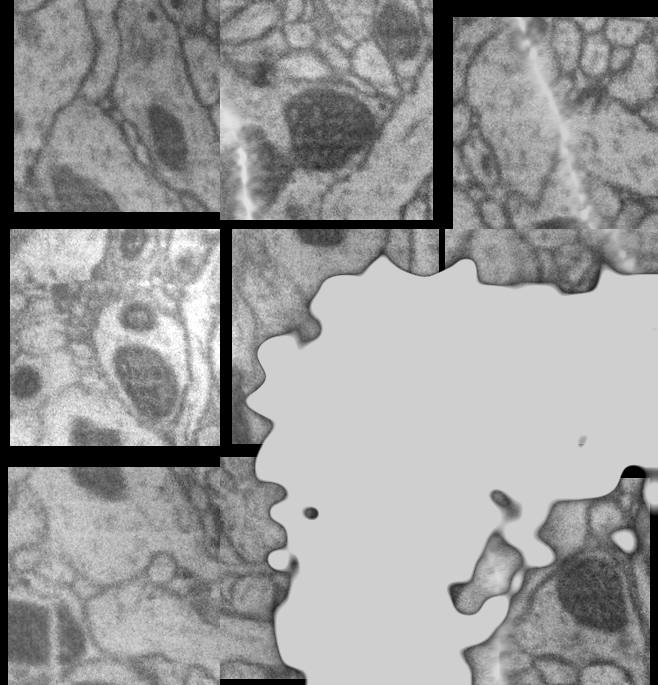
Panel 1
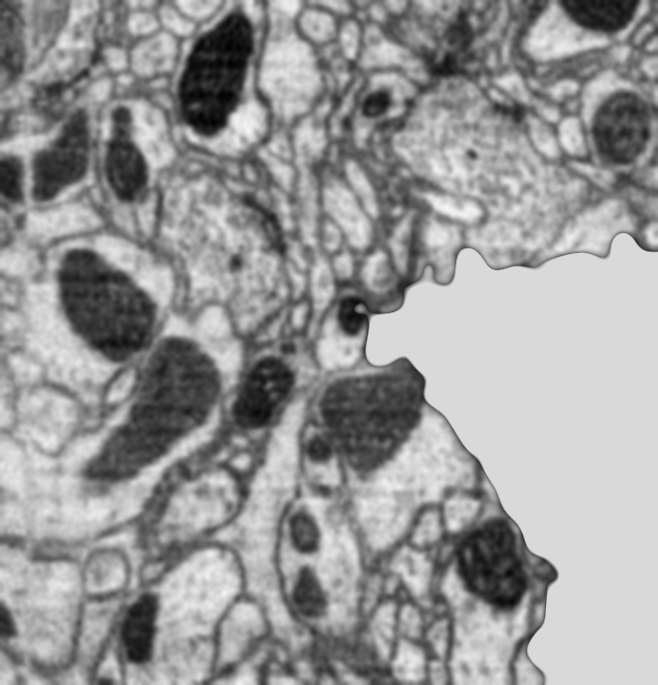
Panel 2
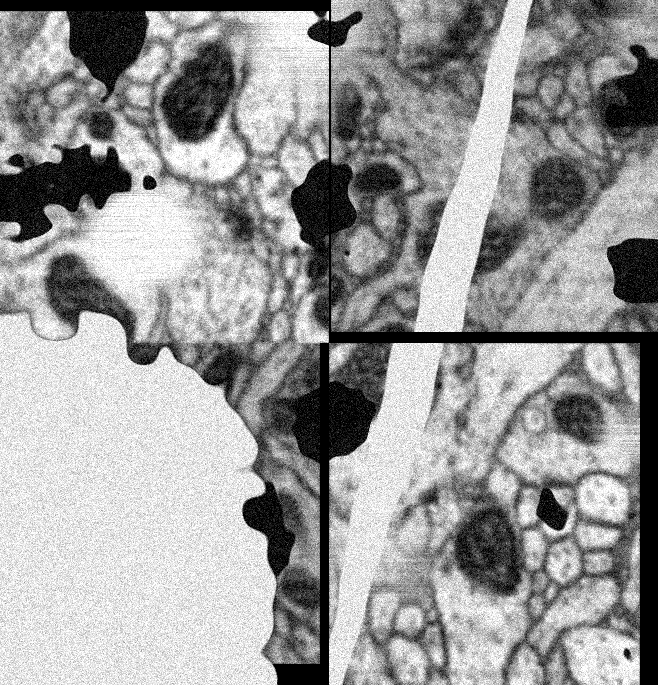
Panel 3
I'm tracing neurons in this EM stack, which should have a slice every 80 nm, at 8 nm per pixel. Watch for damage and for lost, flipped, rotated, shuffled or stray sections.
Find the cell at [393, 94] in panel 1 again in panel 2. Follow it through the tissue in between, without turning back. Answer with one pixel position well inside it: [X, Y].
[572, 137]

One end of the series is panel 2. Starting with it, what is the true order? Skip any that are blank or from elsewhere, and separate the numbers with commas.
2, 3, 1

